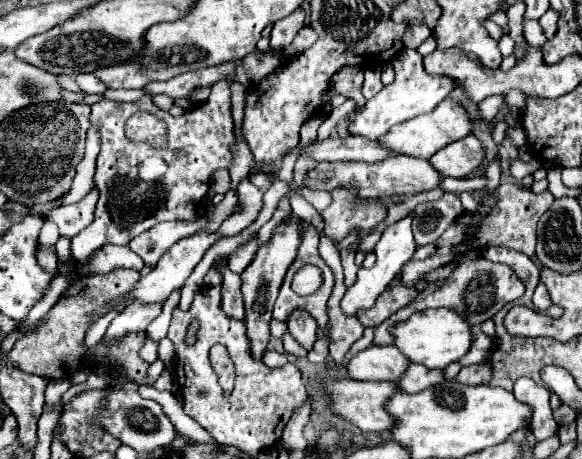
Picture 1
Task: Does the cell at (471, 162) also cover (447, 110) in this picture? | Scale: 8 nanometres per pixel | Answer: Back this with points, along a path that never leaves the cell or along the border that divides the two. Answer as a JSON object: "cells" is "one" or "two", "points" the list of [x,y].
{"cells":"two","points":[[429,160],[434,153],[443,149],[446,145],[459,141],[471,134]]}

